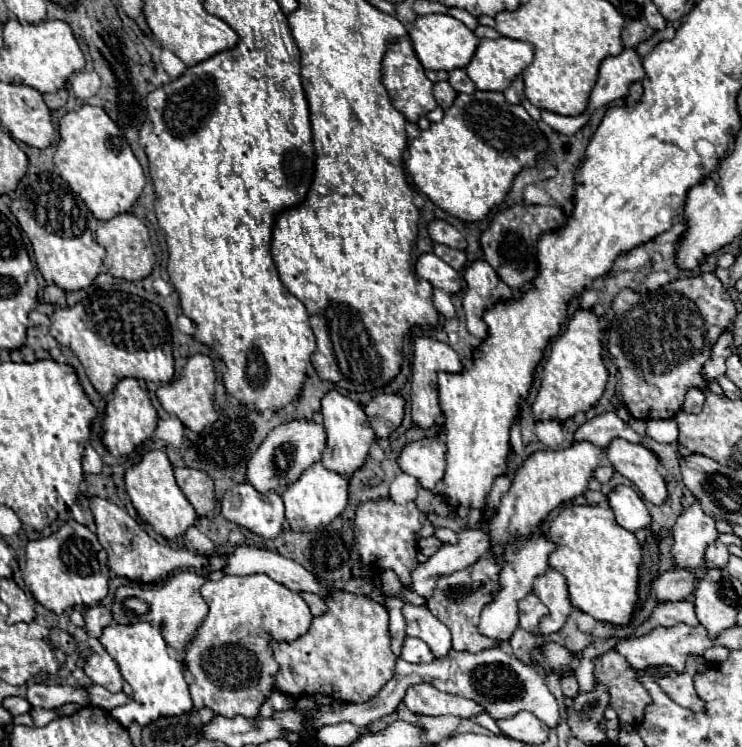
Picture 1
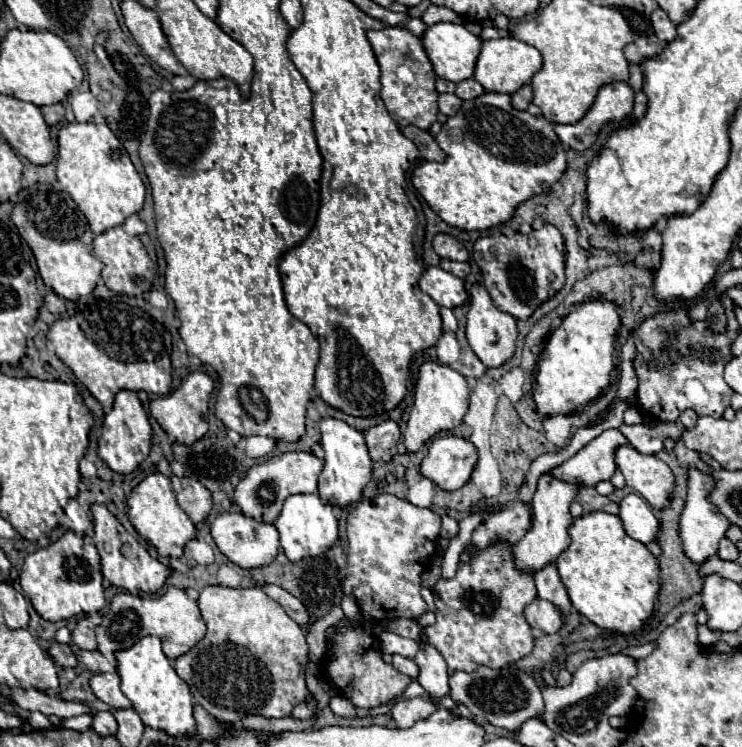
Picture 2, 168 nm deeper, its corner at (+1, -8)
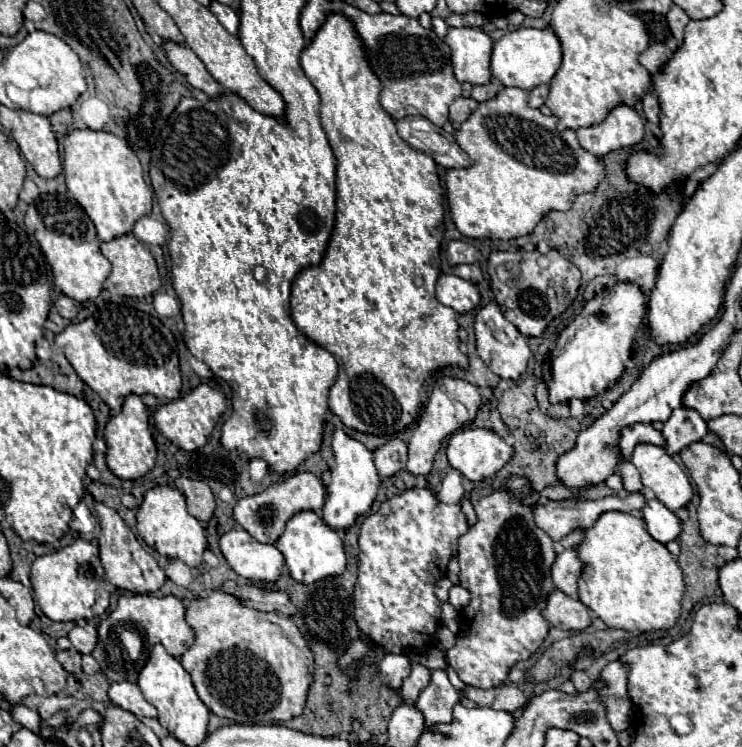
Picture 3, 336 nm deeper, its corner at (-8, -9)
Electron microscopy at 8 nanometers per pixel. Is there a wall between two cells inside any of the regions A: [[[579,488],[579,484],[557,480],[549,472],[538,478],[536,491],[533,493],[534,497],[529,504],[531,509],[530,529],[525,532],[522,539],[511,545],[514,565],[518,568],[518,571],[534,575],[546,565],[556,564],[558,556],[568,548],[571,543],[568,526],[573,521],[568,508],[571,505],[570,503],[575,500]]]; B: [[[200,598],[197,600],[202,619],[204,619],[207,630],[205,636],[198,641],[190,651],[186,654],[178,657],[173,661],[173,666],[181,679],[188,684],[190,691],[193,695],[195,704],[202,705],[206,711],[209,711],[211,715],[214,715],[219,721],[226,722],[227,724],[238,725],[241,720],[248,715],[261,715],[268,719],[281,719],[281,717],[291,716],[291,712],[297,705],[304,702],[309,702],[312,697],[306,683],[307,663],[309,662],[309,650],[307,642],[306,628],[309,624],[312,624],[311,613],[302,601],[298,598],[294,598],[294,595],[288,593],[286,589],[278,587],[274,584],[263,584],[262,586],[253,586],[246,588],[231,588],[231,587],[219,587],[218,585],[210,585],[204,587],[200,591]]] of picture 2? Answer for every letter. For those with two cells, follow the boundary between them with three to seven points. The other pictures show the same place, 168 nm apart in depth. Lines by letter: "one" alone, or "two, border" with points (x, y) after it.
A: one
B: two, border (261, 586), (295, 622), (304, 627)

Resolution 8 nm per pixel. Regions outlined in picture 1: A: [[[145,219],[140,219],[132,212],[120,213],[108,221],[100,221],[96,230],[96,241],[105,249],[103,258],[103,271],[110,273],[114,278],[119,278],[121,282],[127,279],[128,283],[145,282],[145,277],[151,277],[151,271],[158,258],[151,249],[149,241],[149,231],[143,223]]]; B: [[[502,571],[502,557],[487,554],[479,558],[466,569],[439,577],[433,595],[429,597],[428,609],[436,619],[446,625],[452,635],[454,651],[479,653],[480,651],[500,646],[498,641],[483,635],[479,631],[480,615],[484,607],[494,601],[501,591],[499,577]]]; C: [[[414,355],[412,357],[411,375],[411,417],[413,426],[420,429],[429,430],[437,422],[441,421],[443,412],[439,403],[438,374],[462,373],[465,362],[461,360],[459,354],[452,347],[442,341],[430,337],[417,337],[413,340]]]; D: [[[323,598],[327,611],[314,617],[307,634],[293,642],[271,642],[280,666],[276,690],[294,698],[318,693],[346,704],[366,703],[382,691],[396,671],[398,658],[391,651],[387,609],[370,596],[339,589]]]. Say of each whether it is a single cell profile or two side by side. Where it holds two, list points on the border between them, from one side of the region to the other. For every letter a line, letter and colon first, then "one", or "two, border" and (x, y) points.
A: one
B: one
C: one
D: one

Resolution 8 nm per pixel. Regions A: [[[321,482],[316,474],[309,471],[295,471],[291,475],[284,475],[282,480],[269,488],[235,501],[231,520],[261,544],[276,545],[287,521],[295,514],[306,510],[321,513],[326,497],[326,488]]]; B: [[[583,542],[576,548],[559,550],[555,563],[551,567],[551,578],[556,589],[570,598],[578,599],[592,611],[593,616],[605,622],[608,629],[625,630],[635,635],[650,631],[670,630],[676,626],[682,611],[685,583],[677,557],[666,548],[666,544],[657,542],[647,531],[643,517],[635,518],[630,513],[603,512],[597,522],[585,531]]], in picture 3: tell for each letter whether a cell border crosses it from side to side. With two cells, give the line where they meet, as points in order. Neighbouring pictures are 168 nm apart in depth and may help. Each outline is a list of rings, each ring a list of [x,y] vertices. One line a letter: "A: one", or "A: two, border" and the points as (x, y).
A: one
B: two, border (577, 547), (578, 557), (583, 564), (582, 571), (577, 580), (578, 598)

